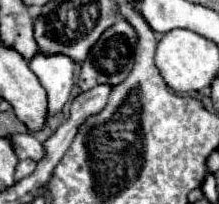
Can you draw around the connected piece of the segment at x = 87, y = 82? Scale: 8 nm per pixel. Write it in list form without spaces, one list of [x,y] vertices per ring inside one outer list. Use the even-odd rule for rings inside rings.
[[[118,19],[112,27],[108,27],[102,37],[98,39],[98,43],[92,47],[88,59],[82,63],[82,73],[80,73],[80,87],[82,91],[88,91],[96,85],[118,85],[122,83],[128,73],[132,71],[134,65],[134,49],[138,43],[138,35],[134,31],[134,27],[126,21],[126,19]]]

